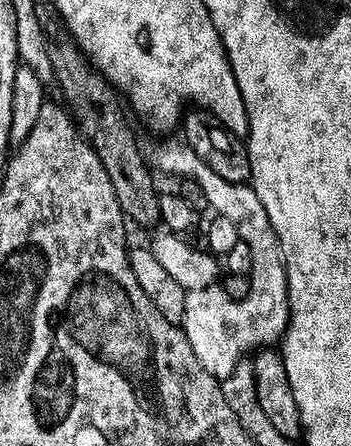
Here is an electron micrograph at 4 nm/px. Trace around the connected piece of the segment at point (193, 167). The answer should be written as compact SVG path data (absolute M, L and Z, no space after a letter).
M174 137L163 138L166 139L163 143L156 144L150 153L148 151L148 162L151 168L155 172L161 173L163 171L164 174L174 175L173 177L178 179L196 181L196 185L200 185L200 189L204 189L206 207L209 210L212 209L211 212L215 216L226 217L229 221L234 222L240 239L247 242L248 249L251 250L250 292L248 297L233 299L228 297L228 293L224 293L221 285L215 285L188 291L184 301L184 317L180 324L182 332L188 337L188 341L192 345L192 353L196 353L196 361L200 361L200 365L204 365L204 369L208 369L208 373L212 373L221 381L232 374L234 367L243 357L249 356L259 349L273 348L286 334L286 326L290 320L286 260L282 257L282 250L278 244L276 233L270 228L268 213L265 212L264 205L260 205L260 197L256 197L253 186L249 182L224 181L224 177L220 177L220 173L208 169L208 165L204 165L204 161L200 161L197 153L190 148L189 142L183 141L181 138L179 138L180 140L170 138Z

